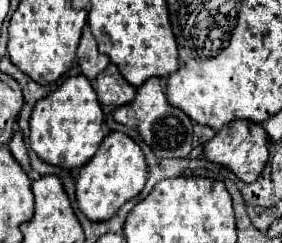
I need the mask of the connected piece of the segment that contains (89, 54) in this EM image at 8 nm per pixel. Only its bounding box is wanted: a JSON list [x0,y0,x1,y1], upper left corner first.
[77,24,109,80]

